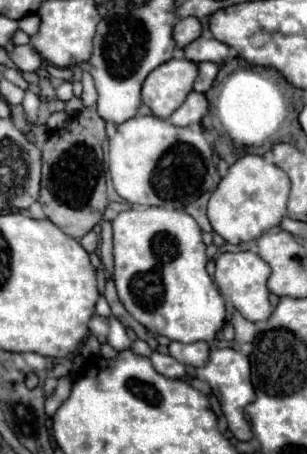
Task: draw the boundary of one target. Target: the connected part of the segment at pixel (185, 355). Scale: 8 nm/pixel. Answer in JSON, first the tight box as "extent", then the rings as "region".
{"extent":[168,342,210,366],"region":[[[170,342],[168,352],[172,358],[176,358],[182,364],[188,366],[204,366],[208,362],[208,352],[210,346],[206,342],[192,342],[192,344],[182,344],[182,342]]]}

